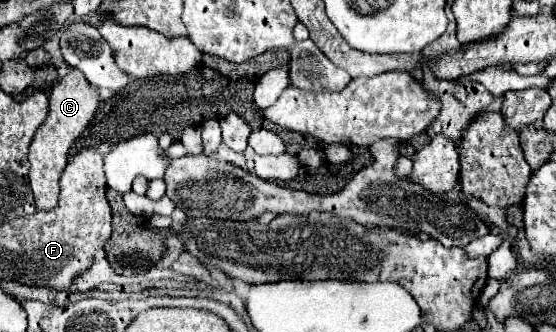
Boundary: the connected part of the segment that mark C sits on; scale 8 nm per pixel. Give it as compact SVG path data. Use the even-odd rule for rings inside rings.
M71 69L49 93L49 113L47 119L39 125L31 149L29 149L29 181L35 195L37 209L53 209L59 197L59 179L67 165L67 153L75 137L87 127L91 117L99 107L99 89L89 85L77 69Z

